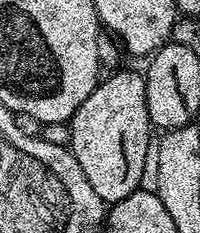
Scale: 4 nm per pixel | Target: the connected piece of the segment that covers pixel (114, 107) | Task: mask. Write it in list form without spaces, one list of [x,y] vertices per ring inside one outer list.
[[[124,69],[121,73],[112,73],[107,77],[108,74],[97,83],[94,91],[90,91],[90,95],[86,95],[86,99],[73,115],[70,122],[70,148],[74,159],[78,159],[78,167],[82,167],[82,175],[86,175],[90,187],[94,187],[94,195],[101,197],[105,203],[115,203],[140,189],[142,167],[146,163],[146,147],[154,144],[154,126],[146,107],[145,74]]]

